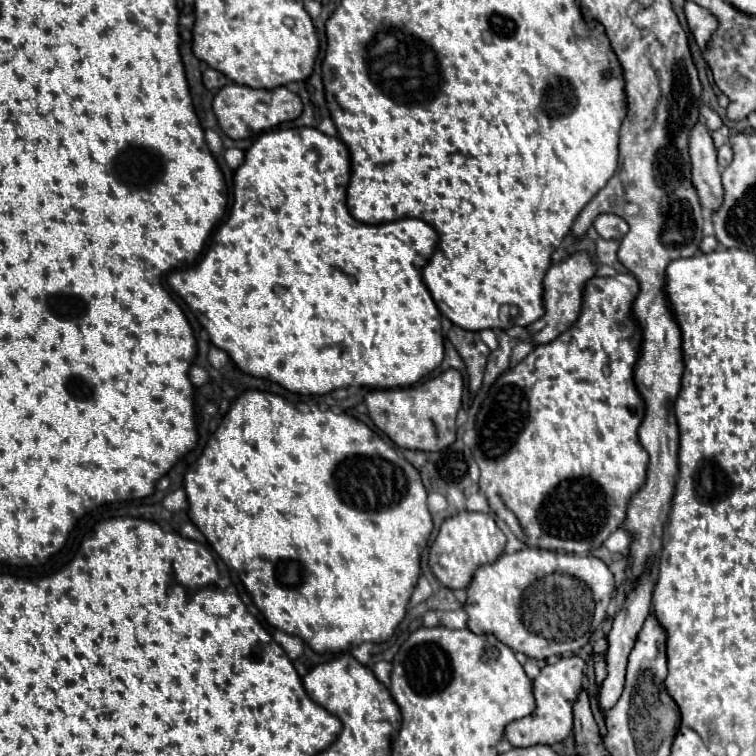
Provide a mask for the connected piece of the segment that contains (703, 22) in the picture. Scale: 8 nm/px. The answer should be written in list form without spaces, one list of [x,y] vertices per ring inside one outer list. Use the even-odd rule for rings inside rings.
[[[687,1],[683,9],[685,9],[685,17],[687,17],[689,29],[697,41],[697,45],[705,47],[705,39],[709,39],[709,35],[719,27],[717,17],[693,1]]]

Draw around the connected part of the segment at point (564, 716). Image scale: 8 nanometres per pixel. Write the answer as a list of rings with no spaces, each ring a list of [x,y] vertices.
[[[567,657],[559,659],[553,665],[545,665],[539,673],[539,677],[533,681],[533,695],[537,701],[537,709],[507,725],[505,737],[511,741],[513,747],[531,747],[531,745],[555,745],[561,743],[565,737],[569,737],[573,729],[573,703],[577,701],[581,689],[583,689],[583,671],[585,661],[581,657]]]

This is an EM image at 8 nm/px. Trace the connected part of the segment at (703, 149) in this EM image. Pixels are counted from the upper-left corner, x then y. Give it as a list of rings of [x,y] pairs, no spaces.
[[[697,123],[691,131],[691,183],[697,191],[703,211],[715,213],[723,203],[723,187],[717,165],[717,149],[713,147],[711,133]]]

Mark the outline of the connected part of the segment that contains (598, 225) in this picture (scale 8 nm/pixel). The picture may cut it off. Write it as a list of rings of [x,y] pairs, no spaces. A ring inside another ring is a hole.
[[[613,213],[599,215],[595,219],[593,227],[599,233],[599,237],[603,237],[603,239],[621,239],[629,231],[629,225],[625,223],[625,219],[619,215],[613,215]]]

